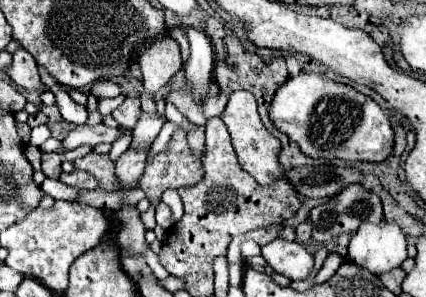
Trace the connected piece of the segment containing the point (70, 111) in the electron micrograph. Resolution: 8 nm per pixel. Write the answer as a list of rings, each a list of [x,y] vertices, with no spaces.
[[[39,68],[39,72],[41,72],[41,80],[57,96],[57,102],[55,104],[57,104],[63,120],[73,122],[73,124],[87,124],[87,108],[85,106],[79,106],[79,104],[73,104],[73,100],[69,98],[69,94],[63,90],[63,86],[59,86],[57,82],[53,82],[51,76],[43,68]]]

